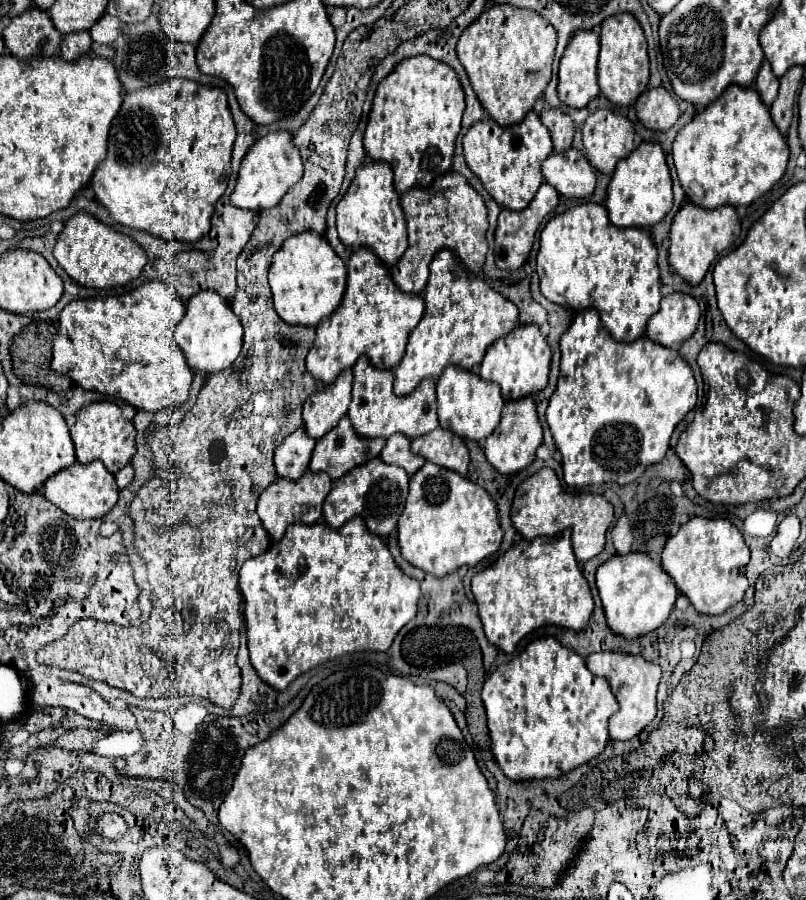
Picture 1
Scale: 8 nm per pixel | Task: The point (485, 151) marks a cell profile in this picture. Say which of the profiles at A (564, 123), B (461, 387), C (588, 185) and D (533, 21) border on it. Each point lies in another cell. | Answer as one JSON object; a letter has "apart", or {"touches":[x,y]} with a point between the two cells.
{"A":{"touches":[548,130]},"B":"apart","C":{"touches":[541,164]},"D":{"touches":[508,125]}}

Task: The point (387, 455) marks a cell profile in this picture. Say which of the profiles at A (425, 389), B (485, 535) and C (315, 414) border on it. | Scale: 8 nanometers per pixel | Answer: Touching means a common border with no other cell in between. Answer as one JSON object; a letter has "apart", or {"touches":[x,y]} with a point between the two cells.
{"A":{"touches":[399,433]},"B":{"touches":[418,469]},"C":"apart"}

